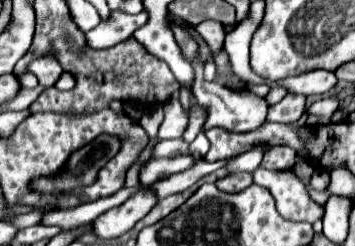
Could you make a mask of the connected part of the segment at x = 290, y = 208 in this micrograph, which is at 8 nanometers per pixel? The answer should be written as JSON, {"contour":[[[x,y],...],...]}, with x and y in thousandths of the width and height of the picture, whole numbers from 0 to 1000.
{"contour":[[[825,675],[797,691],[730,683],[713,707],[713,740],[746,756],[769,789],[786,870],[808,894],[882,911],[910,886],[915,846],[870,797],[859,740],[831,707]]]}

